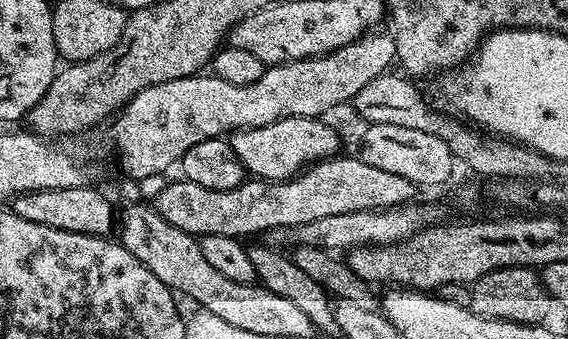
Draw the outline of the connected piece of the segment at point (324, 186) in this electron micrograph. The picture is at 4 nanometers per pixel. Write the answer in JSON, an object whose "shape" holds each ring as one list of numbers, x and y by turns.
{"shape":[[320,159,291,179,271,183,250,178,235,189,203,189,195,181,182,178,181,183,169,183,157,195,155,206,171,225,183,229,188,235,222,235,241,239,275,229,319,221,319,217,335,217,339,213,356,211,382,211,385,207,404,207,414,198,415,186,398,174,375,169,362,159]]}

